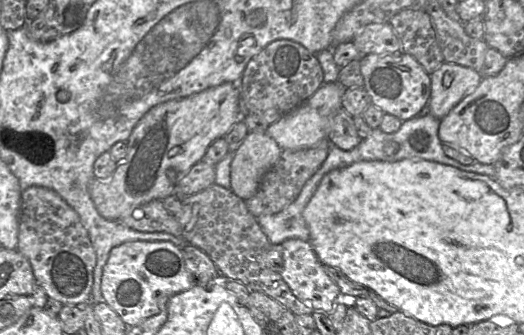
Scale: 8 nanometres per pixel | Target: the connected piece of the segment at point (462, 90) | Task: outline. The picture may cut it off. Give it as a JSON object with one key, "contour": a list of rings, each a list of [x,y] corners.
{"contour":[[[444,62],[432,74],[430,74],[430,98],[428,101],[428,113],[441,120],[452,108],[454,108],[464,97],[472,93],[479,85],[482,77],[469,67]]]}

